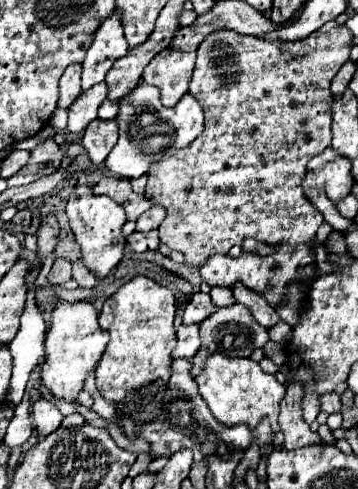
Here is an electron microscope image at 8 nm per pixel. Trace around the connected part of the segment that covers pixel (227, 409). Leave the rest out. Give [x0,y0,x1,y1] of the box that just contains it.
[195,351,285,449]

